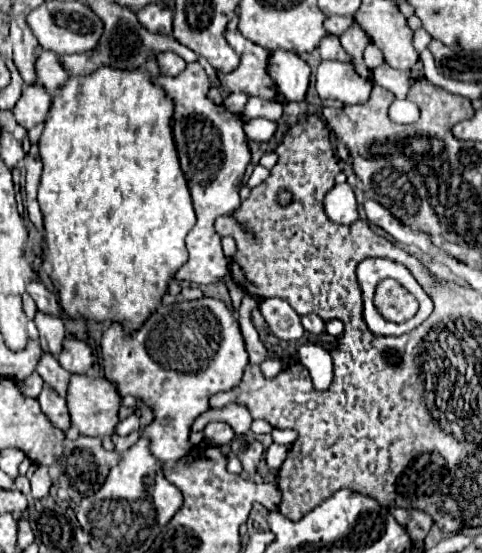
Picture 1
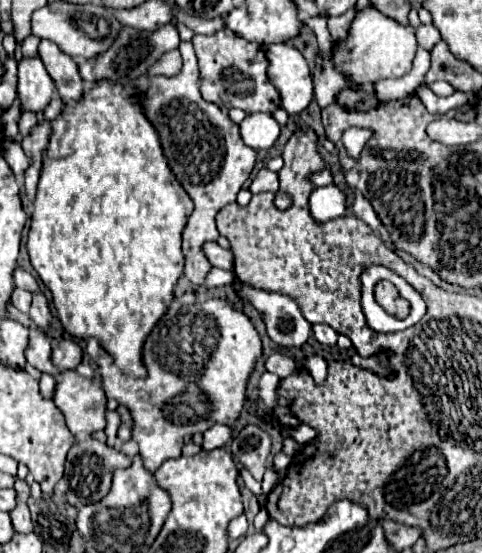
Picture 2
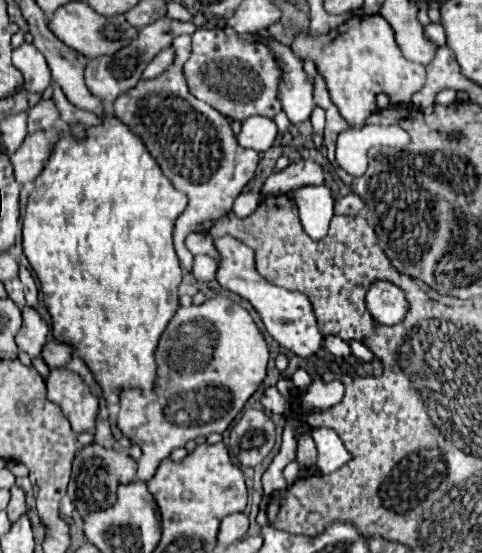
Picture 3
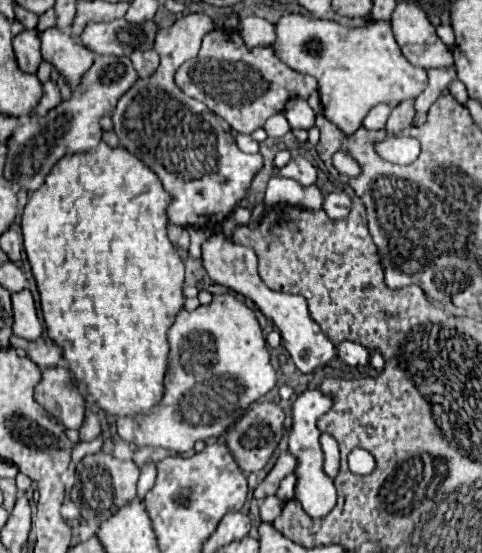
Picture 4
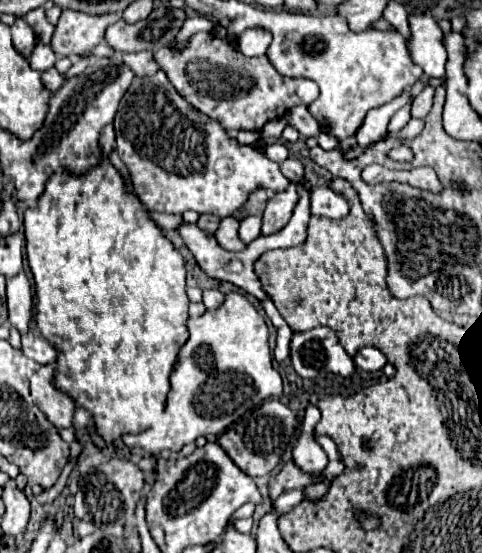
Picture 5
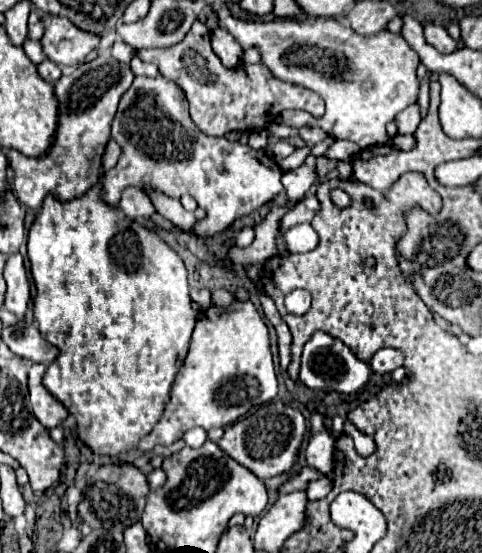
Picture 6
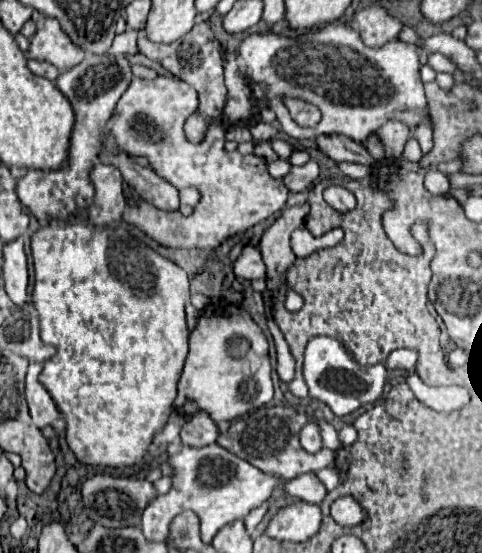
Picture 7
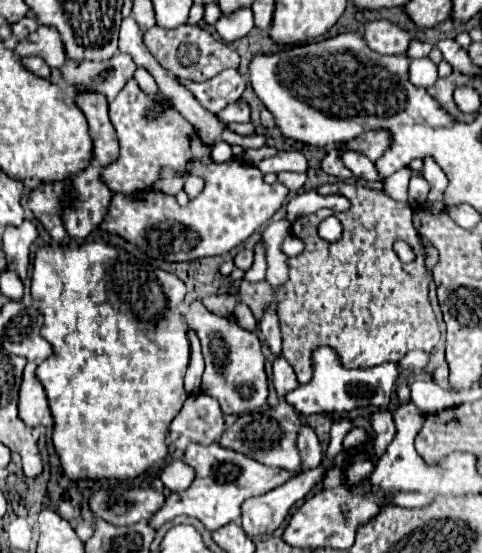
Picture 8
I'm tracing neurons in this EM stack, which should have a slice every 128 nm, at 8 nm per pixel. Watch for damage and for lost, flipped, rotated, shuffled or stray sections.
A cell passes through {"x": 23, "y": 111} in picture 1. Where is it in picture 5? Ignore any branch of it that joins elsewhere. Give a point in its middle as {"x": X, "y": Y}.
{"x": 24, "y": 40}

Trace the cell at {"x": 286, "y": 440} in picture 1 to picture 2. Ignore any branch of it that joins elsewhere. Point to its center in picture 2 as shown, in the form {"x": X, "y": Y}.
{"x": 302, "y": 435}

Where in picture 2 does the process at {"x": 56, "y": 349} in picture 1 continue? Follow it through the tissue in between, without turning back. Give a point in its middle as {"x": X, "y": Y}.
{"x": 41, "y": 316}

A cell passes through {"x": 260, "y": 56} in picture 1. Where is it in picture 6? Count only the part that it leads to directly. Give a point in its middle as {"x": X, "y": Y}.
{"x": 249, "y": 99}

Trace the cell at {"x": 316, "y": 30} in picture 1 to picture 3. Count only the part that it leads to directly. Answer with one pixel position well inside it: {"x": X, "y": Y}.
{"x": 258, "y": 13}

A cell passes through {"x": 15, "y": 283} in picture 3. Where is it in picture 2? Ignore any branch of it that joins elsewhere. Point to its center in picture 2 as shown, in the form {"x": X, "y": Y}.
{"x": 22, "y": 300}

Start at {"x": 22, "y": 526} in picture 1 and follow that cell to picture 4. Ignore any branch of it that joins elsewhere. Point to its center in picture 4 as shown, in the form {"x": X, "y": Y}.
{"x": 10, "y": 491}

